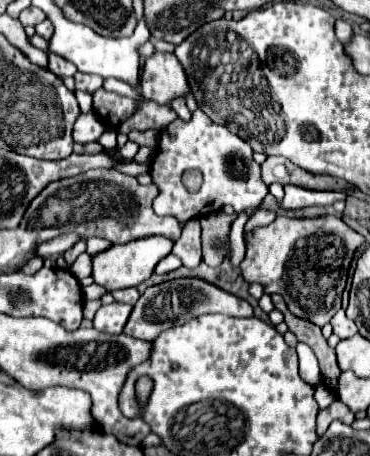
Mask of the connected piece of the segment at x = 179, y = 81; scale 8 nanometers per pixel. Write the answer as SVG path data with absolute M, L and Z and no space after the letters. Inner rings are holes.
M155 52L145 60L141 74L141 96L157 104L169 104L175 98L185 98L189 84L185 70L175 54Z

